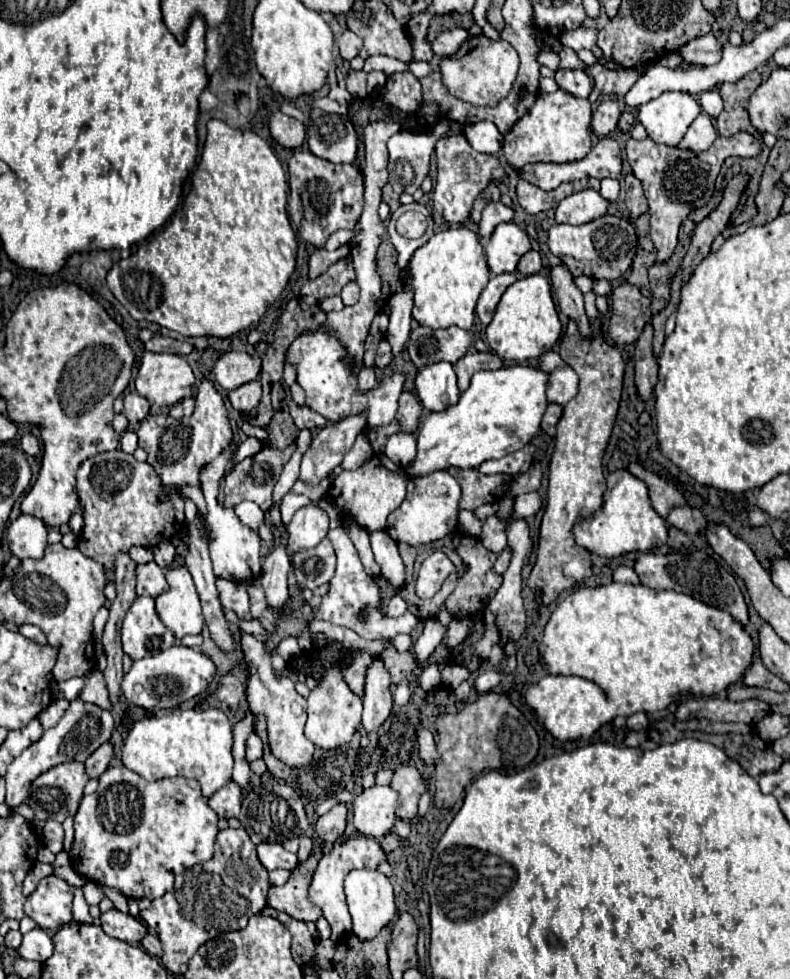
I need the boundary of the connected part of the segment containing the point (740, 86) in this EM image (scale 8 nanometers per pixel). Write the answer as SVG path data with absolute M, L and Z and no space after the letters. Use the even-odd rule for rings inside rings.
M758 72L746 74L742 80L734 84L722 84L720 86L720 96L724 100L724 112L716 118L716 126L720 136L732 136L740 130L750 132L756 140L762 140L762 134L752 126L748 118L748 100L752 92L760 86L762 78Z

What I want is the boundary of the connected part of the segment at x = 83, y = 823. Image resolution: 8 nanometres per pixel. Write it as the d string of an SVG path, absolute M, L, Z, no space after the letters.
M110 766L106 774L100 776L96 792L82 798L74 816L74 844L70 850L70 862L80 876L116 888L126 898L154 900L172 890L176 874L184 872L188 866L212 858L216 834L218 816L208 806L208 798L202 796L198 780L174 776L148 782L126 766Z

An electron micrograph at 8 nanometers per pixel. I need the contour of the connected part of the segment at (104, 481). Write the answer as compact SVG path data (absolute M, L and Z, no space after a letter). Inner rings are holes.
M120 448L84 460L76 482L84 514L78 550L100 562L106 570L112 568L118 552L128 552L132 546L154 548L170 540L184 524L184 496L174 486L162 486L162 480L148 462L138 462ZM162 496L166 498L162 500Z

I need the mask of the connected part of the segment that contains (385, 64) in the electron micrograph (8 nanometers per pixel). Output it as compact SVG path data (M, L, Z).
M370 56L368 60L365 60L364 71L367 73L380 71L390 76L394 72L400 72L400 62L394 58L388 58L388 56Z

